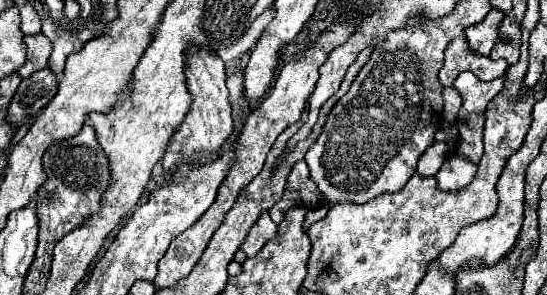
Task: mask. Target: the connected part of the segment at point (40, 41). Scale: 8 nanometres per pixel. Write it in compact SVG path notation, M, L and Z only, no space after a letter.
M43 34L23 36L23 40L25 40L25 46L27 46L27 60L17 72L19 72L21 78L27 78L37 70L47 68L47 60L49 60L53 48L51 48L51 42Z

